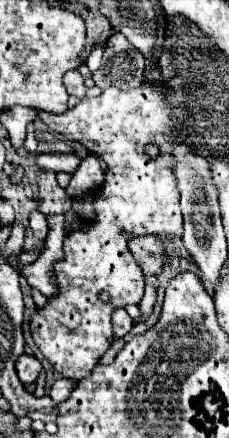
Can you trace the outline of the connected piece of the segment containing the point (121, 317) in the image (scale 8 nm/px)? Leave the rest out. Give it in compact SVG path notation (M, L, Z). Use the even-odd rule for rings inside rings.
M119 308L112 314L112 324L113 333L115 338L118 339L124 337L131 330L133 320L131 320L131 316L125 312L124 308Z

